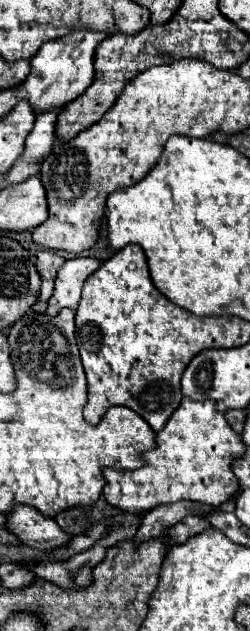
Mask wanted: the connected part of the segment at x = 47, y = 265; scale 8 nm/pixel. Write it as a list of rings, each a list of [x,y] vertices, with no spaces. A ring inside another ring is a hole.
[[[40,250],[36,254],[36,268],[38,268],[38,274],[42,278],[42,290],[40,290],[40,300],[48,300],[52,296],[52,290],[54,290],[54,280],[56,280],[56,272],[58,268],[64,264],[66,260],[62,256],[58,256],[56,252],[52,250]]]

